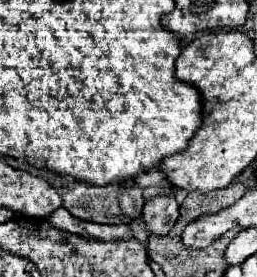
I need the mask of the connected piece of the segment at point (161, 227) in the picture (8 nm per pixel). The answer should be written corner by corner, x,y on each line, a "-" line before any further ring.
172,190
166,196
156,196
144,204
142,216
148,224
148,230
152,234
168,234
168,228
174,226
178,220
178,200
176,200
176,190

